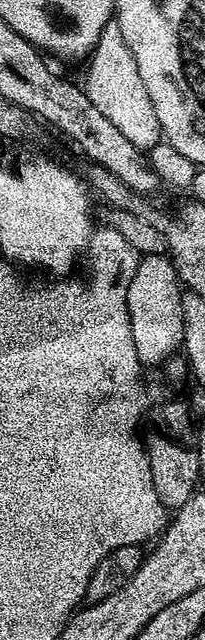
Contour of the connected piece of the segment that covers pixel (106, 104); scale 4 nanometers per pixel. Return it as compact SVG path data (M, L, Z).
M111 21L103 29L91 62L83 86L92 104L138 150L150 151L162 140L161 126L151 105L151 97L144 88L143 77L139 77L139 65L135 65L135 57L131 57L131 49L127 49L127 41L123 41L117 22Z

